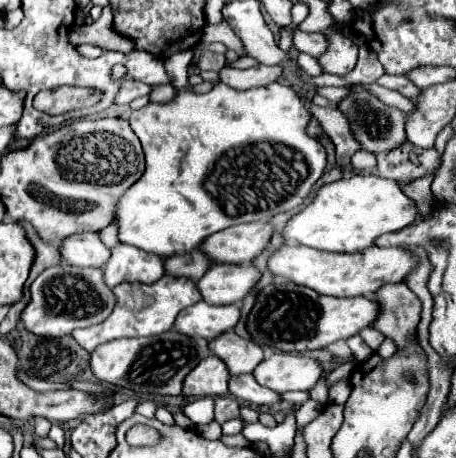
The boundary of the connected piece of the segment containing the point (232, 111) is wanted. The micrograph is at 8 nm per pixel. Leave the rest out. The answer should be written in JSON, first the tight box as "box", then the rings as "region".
{"box":[115,52,325,258],"region":[[[179,52],[165,60],[171,82],[177,84],[177,98],[169,104],[147,104],[129,118],[133,132],[143,144],[147,168],[143,176],[119,198],[115,206],[115,226],[123,244],[137,246],[161,258],[195,250],[207,236],[243,222],[267,220],[279,212],[297,208],[311,186],[325,170],[325,148],[307,134],[311,112],[291,86],[271,82],[267,86],[235,90],[215,84],[205,94],[187,90],[187,68],[193,52]]]}

